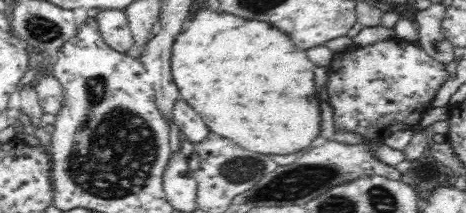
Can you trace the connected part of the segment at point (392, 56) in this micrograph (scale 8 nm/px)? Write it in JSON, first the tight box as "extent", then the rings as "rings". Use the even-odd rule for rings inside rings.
{"extent":[326,38,450,143],"rings":[[[390,38],[370,45],[351,45],[345,50],[336,52],[328,68],[326,82],[330,95],[330,107],[334,110],[335,130],[347,131],[361,135],[370,142],[384,143],[388,137],[398,131],[410,130],[420,125],[425,112],[431,108],[438,89],[450,79],[446,64],[434,60],[424,52],[422,46],[404,39]]]}

